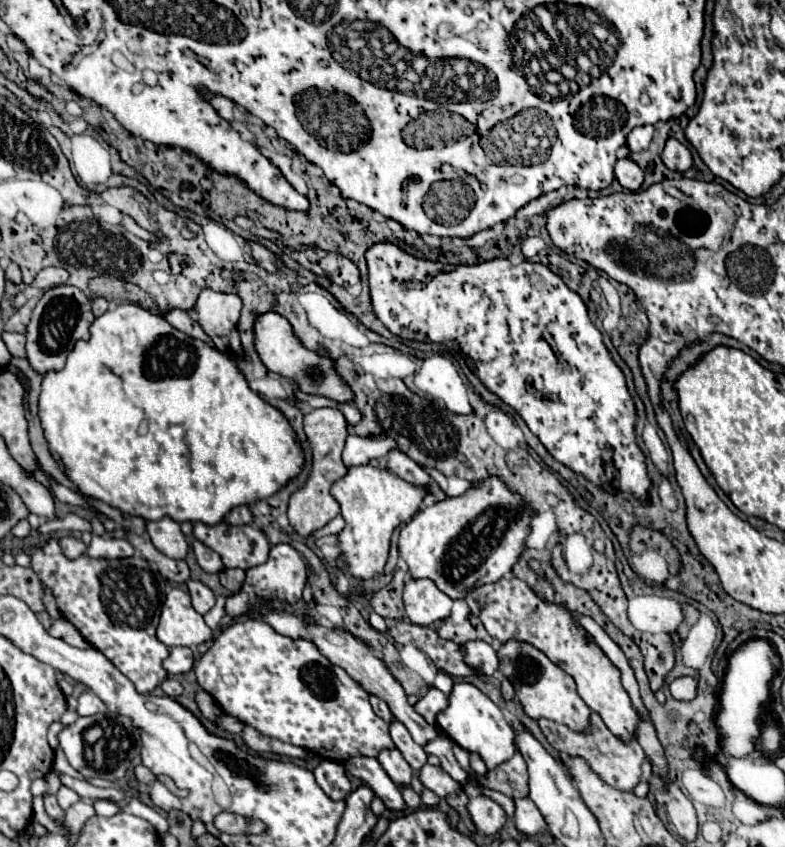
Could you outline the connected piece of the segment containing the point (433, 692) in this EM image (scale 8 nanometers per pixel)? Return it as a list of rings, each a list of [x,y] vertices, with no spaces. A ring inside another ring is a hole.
[[[430,687],[428,695],[422,697],[422,699],[414,705],[414,709],[416,709],[430,725],[434,725],[434,727],[438,729],[436,717],[438,717],[438,713],[440,713],[442,709],[446,709],[446,705],[448,705],[448,697],[446,697],[442,691]]]

